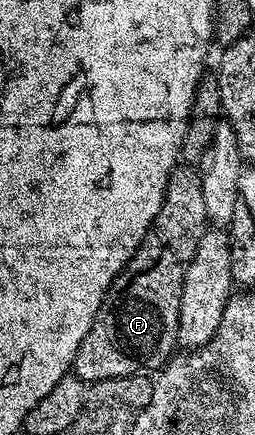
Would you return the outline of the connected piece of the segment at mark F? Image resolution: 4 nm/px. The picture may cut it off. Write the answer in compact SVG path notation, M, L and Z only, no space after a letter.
M147 238L103 297L92 329L88 329L88 337L80 341L73 374L84 384L93 385L116 377L154 373L165 367L179 346L183 274L180 260L157 238Z

